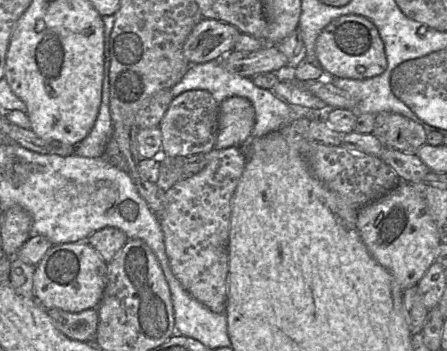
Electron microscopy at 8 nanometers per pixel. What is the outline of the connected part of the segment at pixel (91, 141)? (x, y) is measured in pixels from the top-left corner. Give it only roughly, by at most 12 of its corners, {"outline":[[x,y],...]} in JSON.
{"outline":[[109,58],[104,97],[88,136],[73,154],[101,157],[113,135],[109,110]]}

